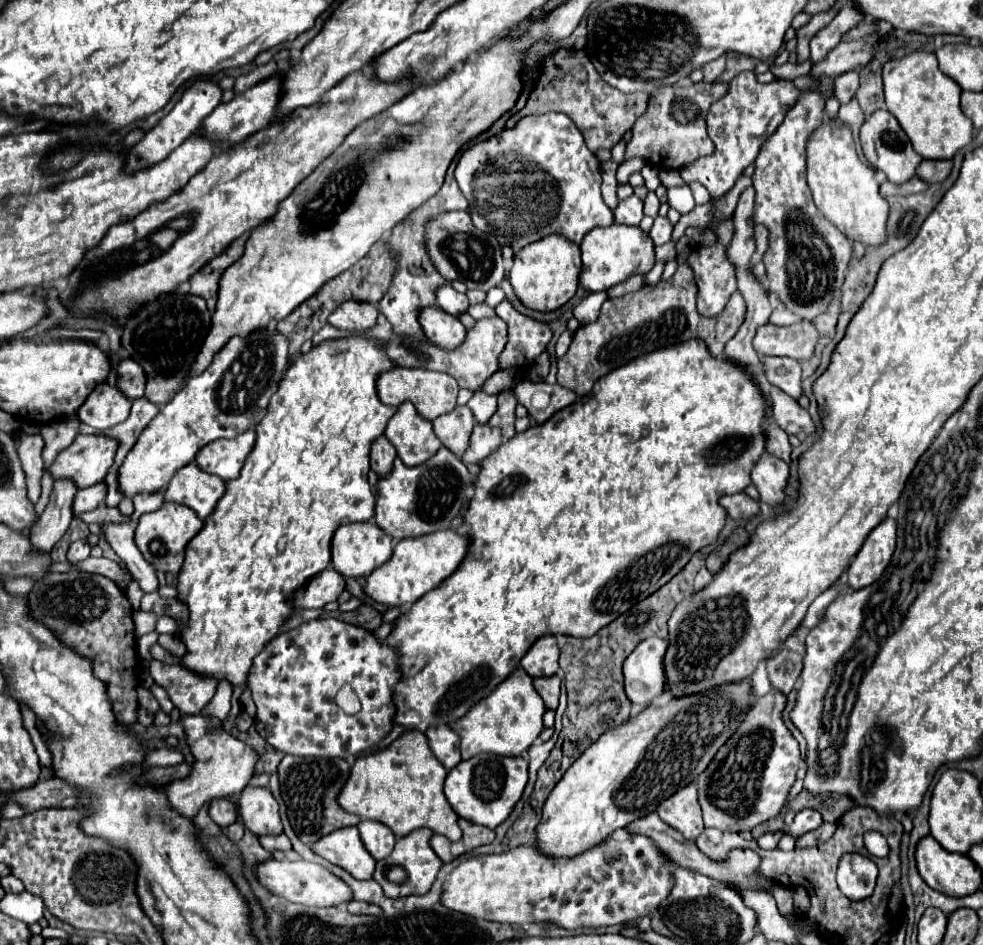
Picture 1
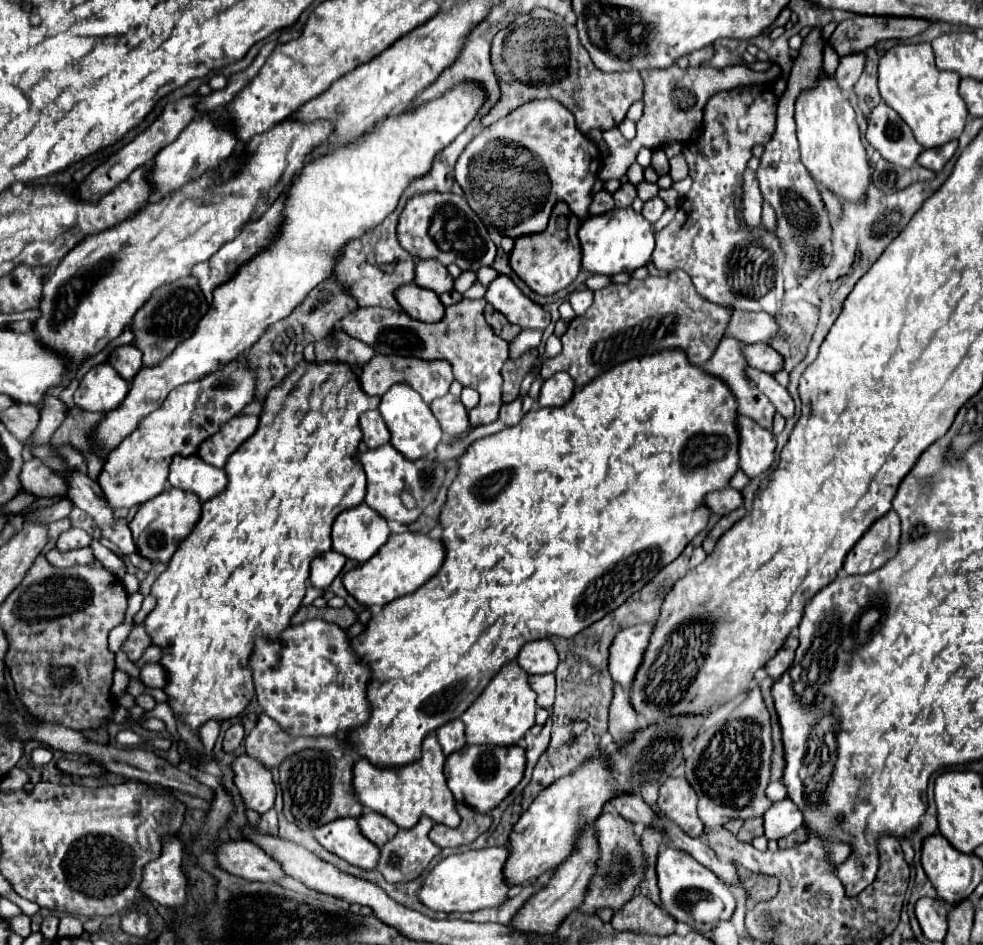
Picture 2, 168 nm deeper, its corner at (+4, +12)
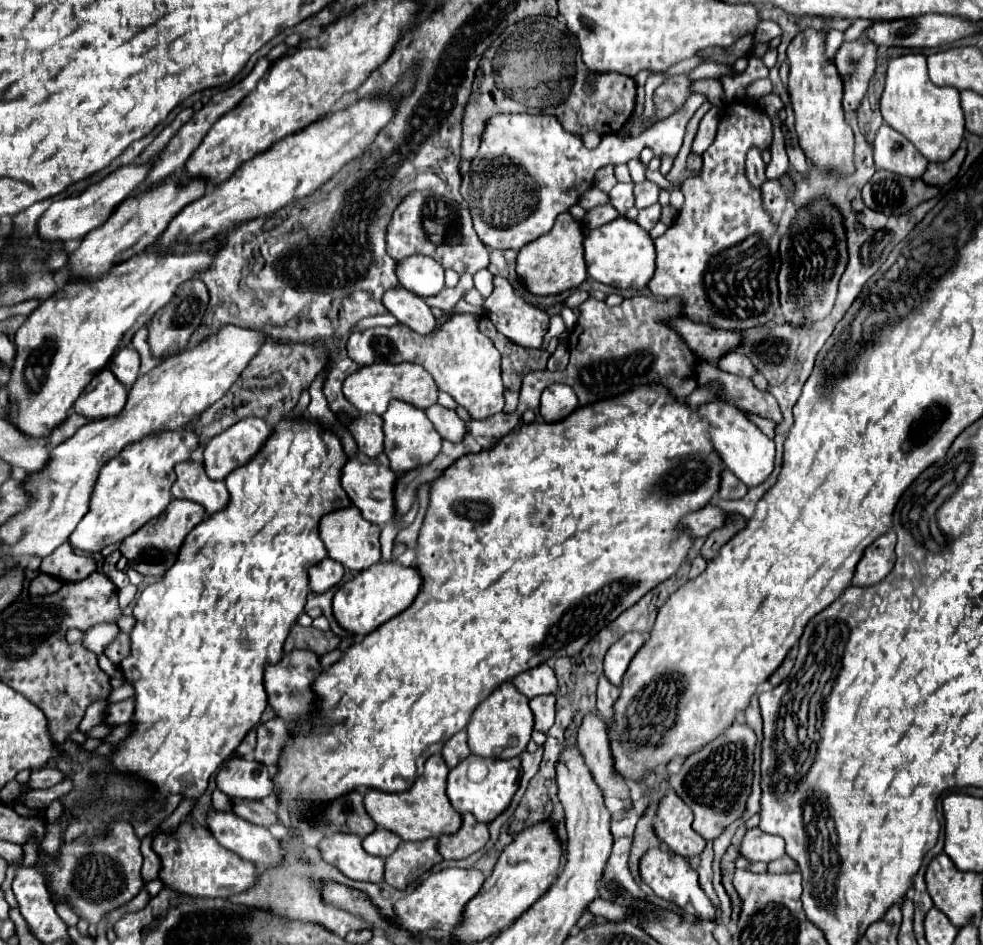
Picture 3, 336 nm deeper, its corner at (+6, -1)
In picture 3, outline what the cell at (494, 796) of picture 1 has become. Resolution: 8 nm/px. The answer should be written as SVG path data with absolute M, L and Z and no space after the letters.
M468 756L466 760L462 760L456 768L450 770L448 774L448 788L446 788L446 794L454 806L456 812L460 814L474 814L474 818L478 822L492 822L496 816L500 816L512 802L512 796L516 794L518 790L518 780L520 780L520 760L518 758L510 758L510 760L486 760L486 766L488 766L488 774L482 782L472 782L468 780L466 772L468 772L468 766L470 762L474 762L476 758L474 756Z

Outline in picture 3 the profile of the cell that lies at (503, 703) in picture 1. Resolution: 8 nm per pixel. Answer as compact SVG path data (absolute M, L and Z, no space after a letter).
M512 682L500 684L486 702L474 710L472 720L468 722L468 746L474 756L482 758L514 758L526 750L526 744L530 742L530 734L534 730L532 724L532 710L528 706L528 698L520 694Z

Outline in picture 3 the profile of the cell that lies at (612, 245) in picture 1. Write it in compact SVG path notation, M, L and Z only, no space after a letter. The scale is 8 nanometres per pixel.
M616 218L600 228L590 230L584 240L584 258L588 266L588 276L600 284L612 288L644 288L654 274L654 244L646 230L628 218Z

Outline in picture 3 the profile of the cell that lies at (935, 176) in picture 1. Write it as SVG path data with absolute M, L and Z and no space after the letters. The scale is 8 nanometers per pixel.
M962 144L946 162L930 162L926 172L922 174L922 180L930 182L934 186L946 184L948 180L952 180L958 174L964 156L966 156L966 144Z

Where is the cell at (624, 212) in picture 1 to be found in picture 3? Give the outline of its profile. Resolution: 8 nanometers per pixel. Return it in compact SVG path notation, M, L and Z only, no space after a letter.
M616 184L610 190L610 204L618 210L620 216L626 216L626 212L634 206L632 188L634 188L634 184Z

